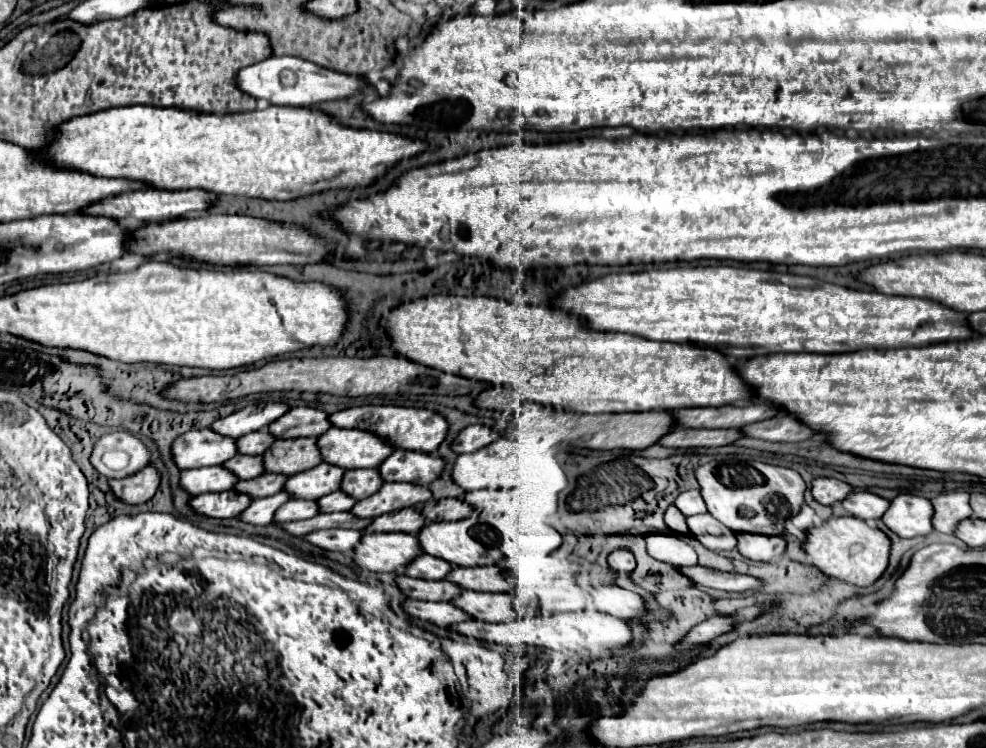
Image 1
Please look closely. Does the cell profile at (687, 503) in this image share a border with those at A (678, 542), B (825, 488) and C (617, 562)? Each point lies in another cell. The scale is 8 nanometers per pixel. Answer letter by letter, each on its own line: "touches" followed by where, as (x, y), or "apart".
A: apart
B: apart
C: apart

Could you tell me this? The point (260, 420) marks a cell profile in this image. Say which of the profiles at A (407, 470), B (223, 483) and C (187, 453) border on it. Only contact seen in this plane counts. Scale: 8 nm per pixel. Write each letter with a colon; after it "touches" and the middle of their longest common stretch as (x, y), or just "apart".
A: apart
B: apart
C: touches (221, 434)

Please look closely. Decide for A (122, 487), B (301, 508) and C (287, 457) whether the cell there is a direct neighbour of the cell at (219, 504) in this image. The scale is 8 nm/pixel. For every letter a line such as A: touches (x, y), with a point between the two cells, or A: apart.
A: apart
B: apart
C: apart

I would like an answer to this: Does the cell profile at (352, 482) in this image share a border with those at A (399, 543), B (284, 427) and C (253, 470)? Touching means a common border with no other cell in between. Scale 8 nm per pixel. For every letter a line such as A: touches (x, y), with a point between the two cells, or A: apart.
A: apart
B: apart
C: apart

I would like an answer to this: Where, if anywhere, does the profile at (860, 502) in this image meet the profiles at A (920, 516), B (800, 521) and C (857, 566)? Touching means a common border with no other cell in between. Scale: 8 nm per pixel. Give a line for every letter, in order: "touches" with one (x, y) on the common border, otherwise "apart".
A: touches (886, 509)
B: apart
C: touches (855, 517)

